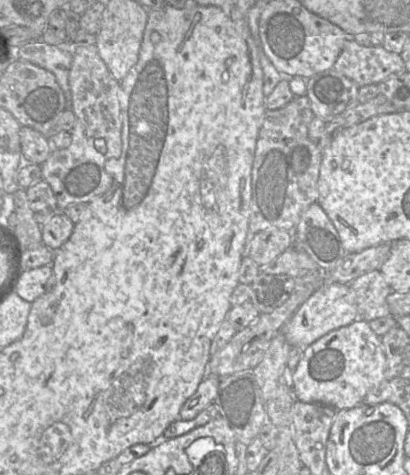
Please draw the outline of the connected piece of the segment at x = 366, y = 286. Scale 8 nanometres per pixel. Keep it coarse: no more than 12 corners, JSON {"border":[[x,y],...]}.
{"border":[[380,270],[349,285],[355,292],[356,320],[391,315],[386,299],[393,290]]}

